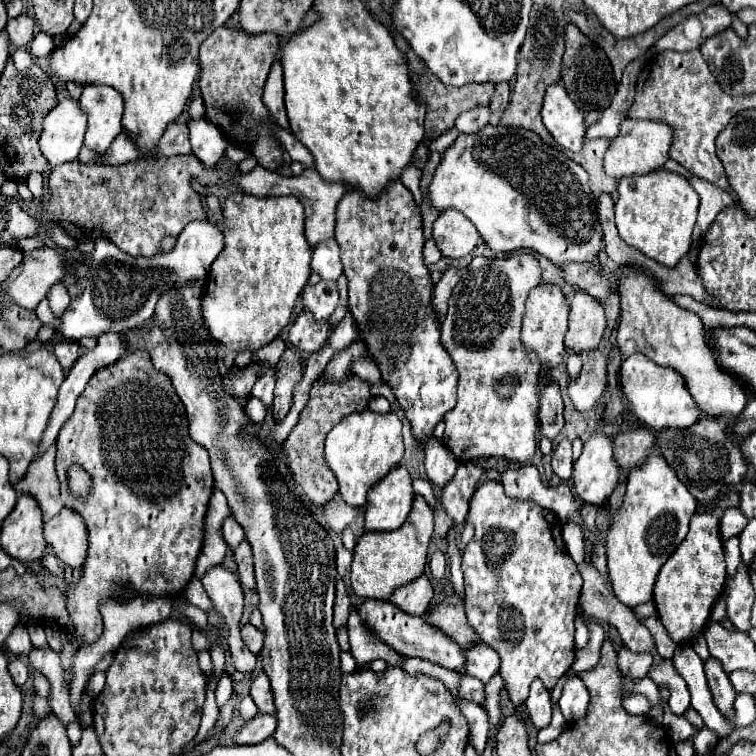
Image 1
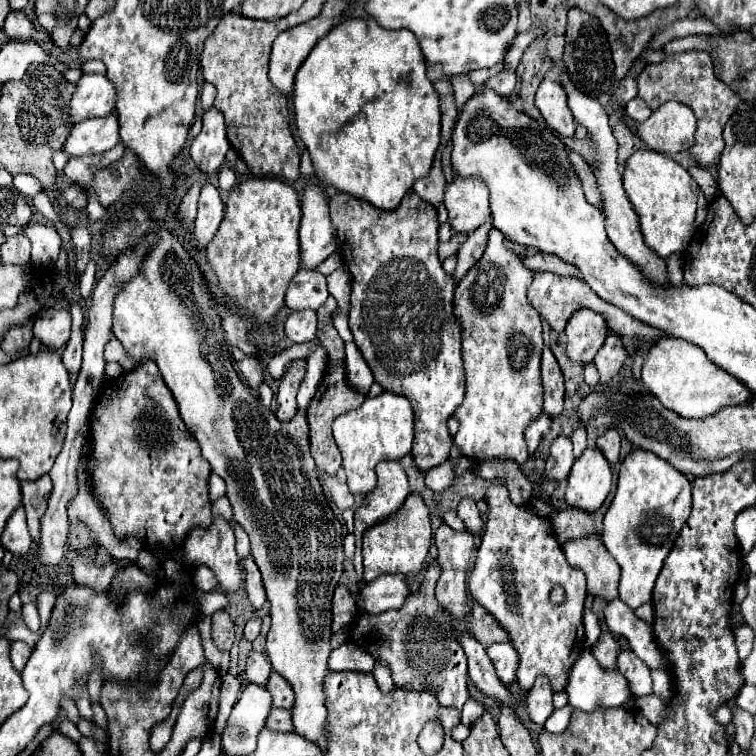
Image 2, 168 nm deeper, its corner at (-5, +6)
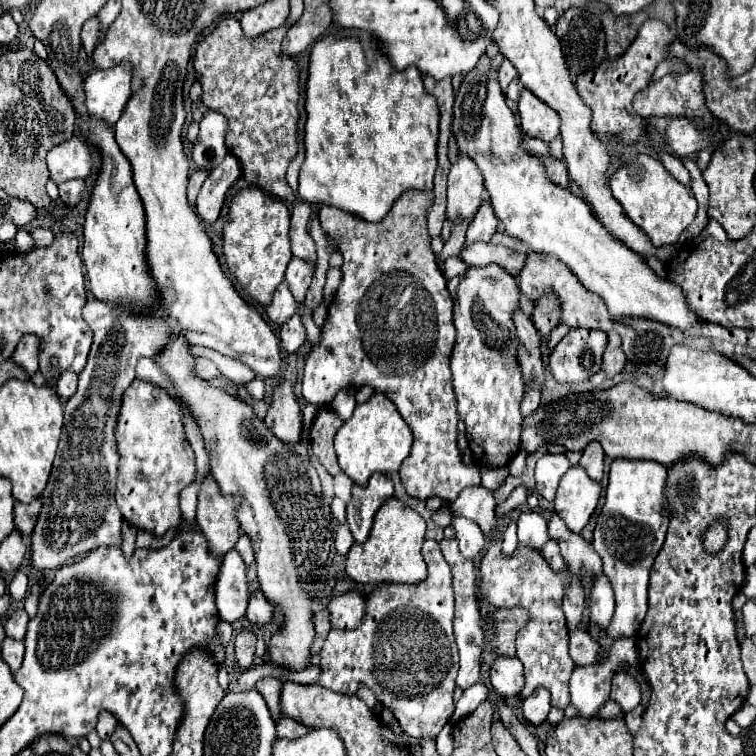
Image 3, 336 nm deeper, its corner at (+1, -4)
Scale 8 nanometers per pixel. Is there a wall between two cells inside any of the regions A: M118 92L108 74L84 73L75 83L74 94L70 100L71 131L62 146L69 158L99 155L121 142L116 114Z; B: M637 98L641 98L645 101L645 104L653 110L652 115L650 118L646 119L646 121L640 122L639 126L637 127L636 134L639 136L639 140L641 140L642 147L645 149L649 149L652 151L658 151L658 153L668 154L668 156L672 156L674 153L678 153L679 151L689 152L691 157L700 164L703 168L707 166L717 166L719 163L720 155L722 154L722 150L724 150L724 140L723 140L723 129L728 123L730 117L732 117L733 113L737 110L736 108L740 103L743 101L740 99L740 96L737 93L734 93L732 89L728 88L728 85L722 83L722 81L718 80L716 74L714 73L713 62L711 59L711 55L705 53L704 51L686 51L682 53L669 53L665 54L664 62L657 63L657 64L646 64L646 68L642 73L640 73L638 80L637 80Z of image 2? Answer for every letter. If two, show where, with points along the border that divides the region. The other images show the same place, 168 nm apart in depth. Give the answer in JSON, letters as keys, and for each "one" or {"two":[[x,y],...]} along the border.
{"A":{"two":[[115,113],[84,118],[71,126]]},"B":{"two":[[653,110],[672,99],[691,109],[696,128],[694,141],[686,149]]}}

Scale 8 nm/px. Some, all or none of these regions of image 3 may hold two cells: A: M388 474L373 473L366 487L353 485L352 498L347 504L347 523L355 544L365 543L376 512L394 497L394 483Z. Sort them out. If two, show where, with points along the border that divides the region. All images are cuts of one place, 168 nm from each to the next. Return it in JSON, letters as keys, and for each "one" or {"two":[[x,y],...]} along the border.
{"A":"one"}

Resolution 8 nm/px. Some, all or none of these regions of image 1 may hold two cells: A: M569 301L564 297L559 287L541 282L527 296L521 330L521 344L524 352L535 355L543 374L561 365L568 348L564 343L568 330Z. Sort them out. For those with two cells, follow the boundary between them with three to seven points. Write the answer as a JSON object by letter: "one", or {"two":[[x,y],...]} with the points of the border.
{"A":"one"}

